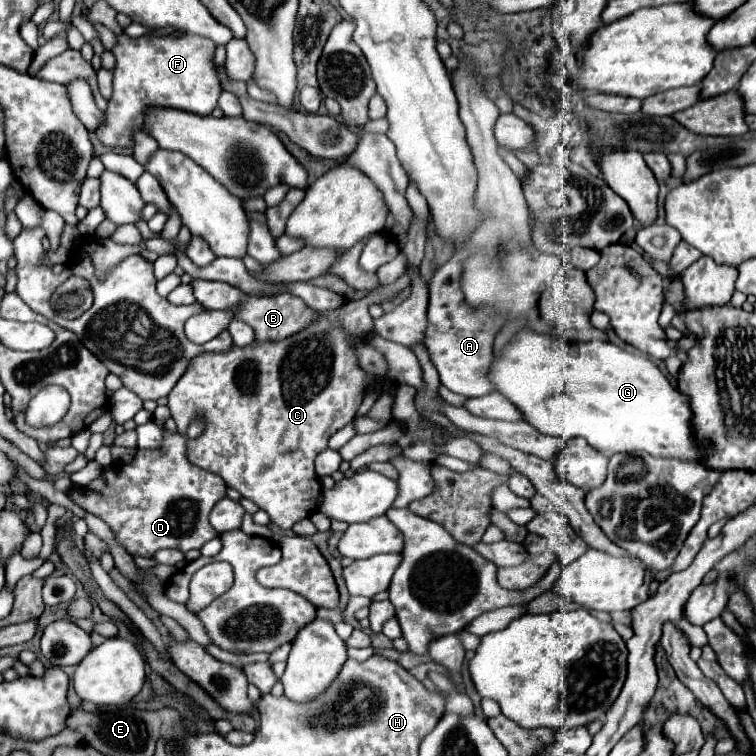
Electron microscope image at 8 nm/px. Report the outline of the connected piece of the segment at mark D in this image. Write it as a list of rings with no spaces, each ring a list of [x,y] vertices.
[[[197,422],[185,434],[165,432],[161,448],[153,452],[139,450],[131,464],[115,464],[117,468],[103,472],[87,488],[75,490],[75,504],[105,520],[131,556],[151,558],[161,548],[177,548],[181,552],[201,548],[219,536],[209,522],[209,512],[225,496],[227,486],[221,476],[189,464],[185,456],[187,442],[193,436],[199,437],[199,432],[201,426]]]

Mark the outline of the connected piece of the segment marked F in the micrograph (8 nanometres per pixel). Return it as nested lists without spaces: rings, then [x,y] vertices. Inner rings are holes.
[[[117,36],[113,54],[117,58],[113,76],[113,96],[105,120],[95,130],[99,142],[109,148],[133,148],[133,132],[145,132],[145,108],[181,108],[209,116],[220,95],[220,82],[214,67],[215,44],[201,36]]]

